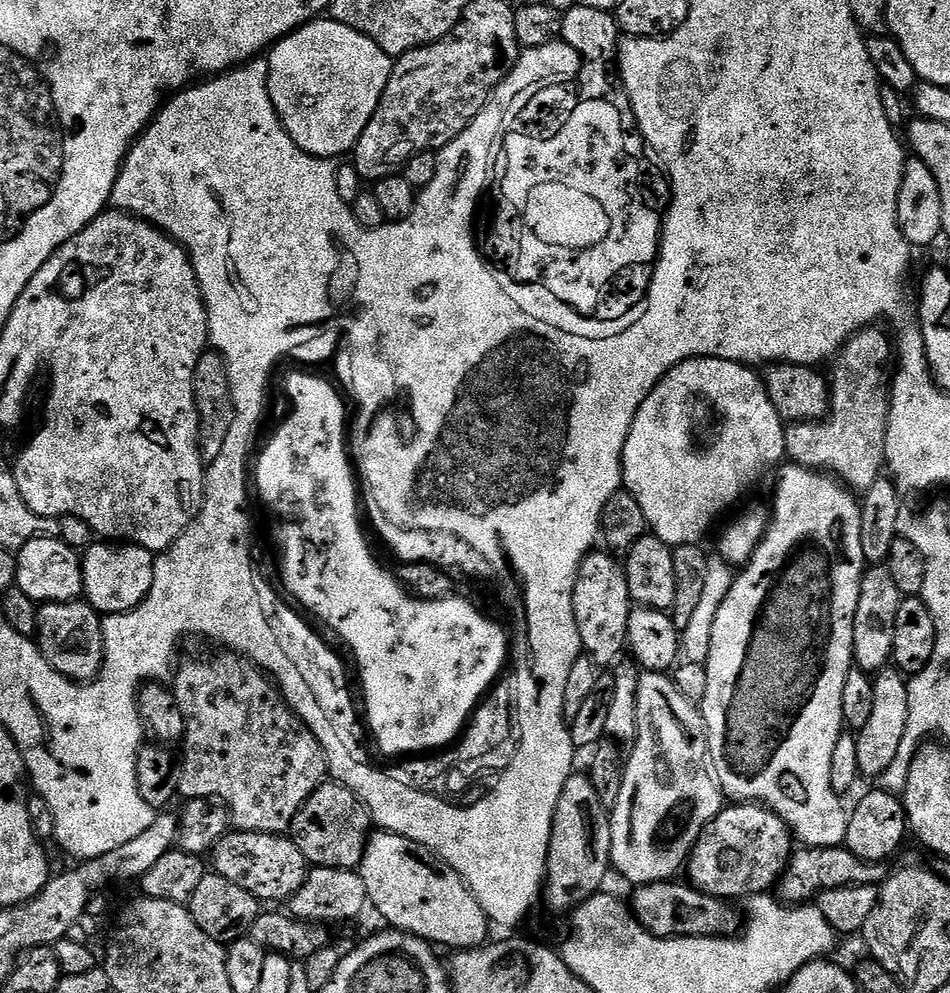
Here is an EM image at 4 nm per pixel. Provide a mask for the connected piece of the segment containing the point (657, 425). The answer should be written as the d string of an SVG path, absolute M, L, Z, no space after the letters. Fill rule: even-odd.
M697 356L695 360L684 360L676 368L671 368L665 376L654 386L654 390L644 399L638 414L632 423L630 434L626 438L624 447L624 479L623 487L634 498L638 498L638 506L642 506L642 514L646 514L646 522L651 535L662 538L662 542L679 546L681 544L694 544L703 541L703 536L712 528L712 523L723 514L727 508L732 508L779 460L785 459L784 430L785 421L780 419L774 402L770 402L768 388L759 375L755 376L753 369L746 364L735 364L729 360L719 360L709 356Z

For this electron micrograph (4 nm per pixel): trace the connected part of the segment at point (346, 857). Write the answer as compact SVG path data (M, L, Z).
M325 782L318 790L314 790L314 794L310 794L302 810L298 810L290 835L309 865L356 870L360 867L364 847L373 828L368 807L349 788L335 782Z

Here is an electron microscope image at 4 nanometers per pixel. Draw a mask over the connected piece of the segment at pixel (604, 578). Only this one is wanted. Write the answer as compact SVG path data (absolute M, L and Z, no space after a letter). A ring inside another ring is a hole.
M594 550L585 556L574 588L574 616L578 622L581 647L598 668L613 667L621 659L620 654L627 647L632 609L623 563L611 553L604 552Z

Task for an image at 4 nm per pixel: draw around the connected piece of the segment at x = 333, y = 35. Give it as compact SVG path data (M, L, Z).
M317 18L275 41L266 59L268 93L274 102L280 125L304 152L325 158L337 158L336 156L344 156L347 152L349 155L355 149L374 110L378 110L378 102L386 90L386 82L390 82L394 63L393 57L386 55L366 34L331 18Z

